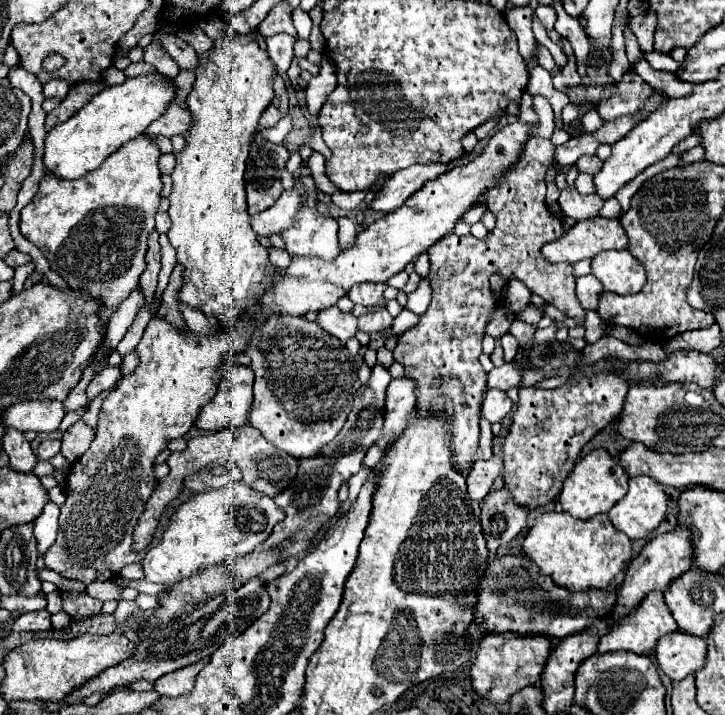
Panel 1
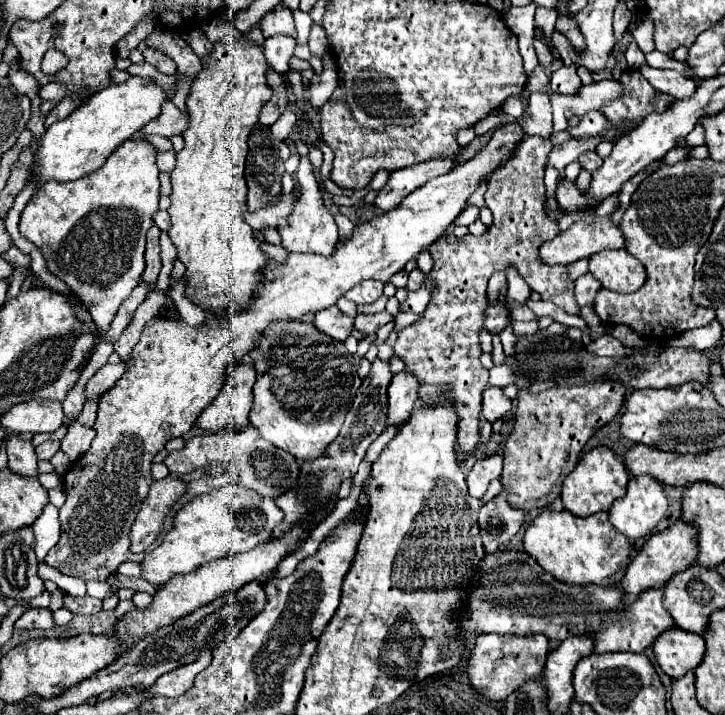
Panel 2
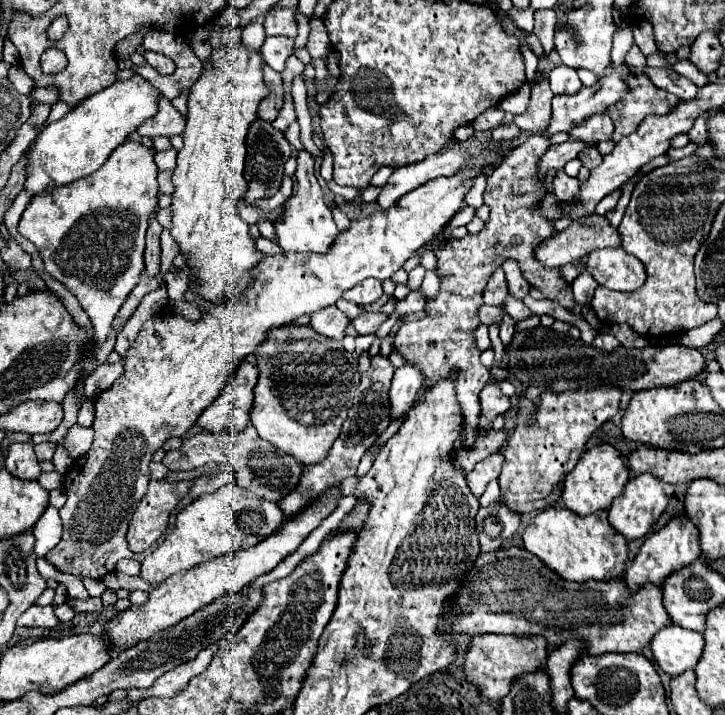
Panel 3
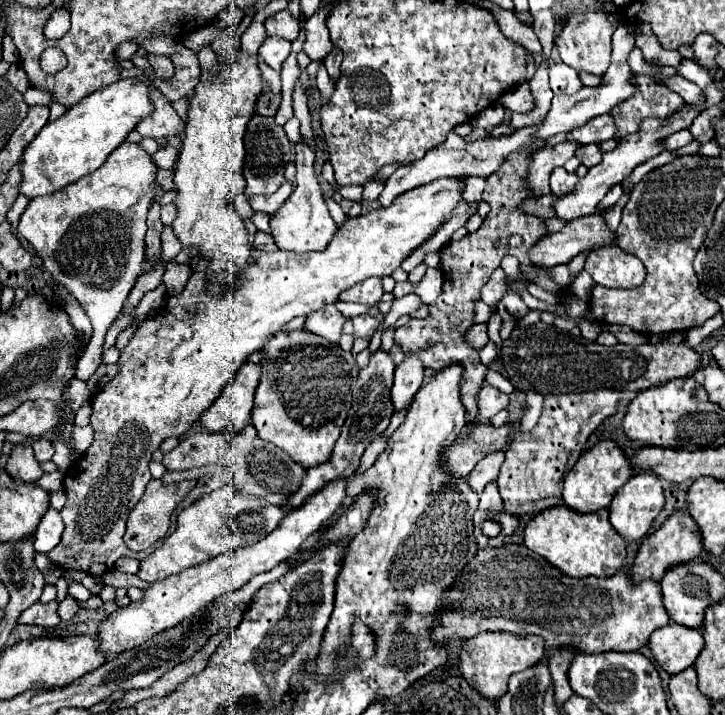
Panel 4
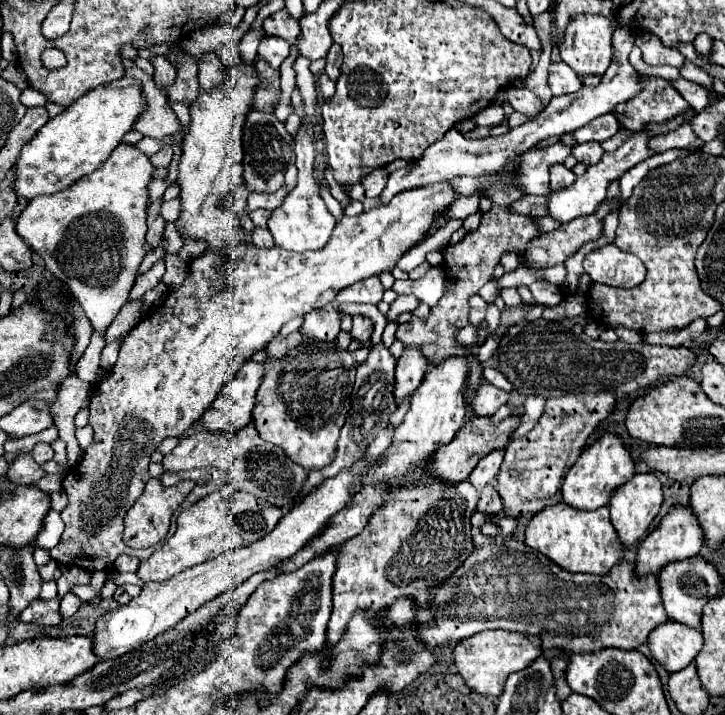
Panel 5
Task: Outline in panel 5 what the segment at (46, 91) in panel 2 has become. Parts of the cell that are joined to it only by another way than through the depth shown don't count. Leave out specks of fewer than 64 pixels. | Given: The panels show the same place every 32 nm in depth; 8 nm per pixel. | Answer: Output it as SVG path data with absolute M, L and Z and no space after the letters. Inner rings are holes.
M28 86L28 88L22 90L22 94L20 94L20 102L24 102L24 106L30 108L30 106L44 106L48 100L44 98L44 94L40 94L40 92L36 92L36 90L32 90L32 88Z

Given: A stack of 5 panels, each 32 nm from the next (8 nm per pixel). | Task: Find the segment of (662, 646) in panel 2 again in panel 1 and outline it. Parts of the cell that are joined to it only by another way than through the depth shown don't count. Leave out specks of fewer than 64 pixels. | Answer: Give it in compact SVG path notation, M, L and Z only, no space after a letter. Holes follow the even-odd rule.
M676 630L660 638L660 642L654 648L654 654L664 674L668 674L676 682L704 666L706 640Z

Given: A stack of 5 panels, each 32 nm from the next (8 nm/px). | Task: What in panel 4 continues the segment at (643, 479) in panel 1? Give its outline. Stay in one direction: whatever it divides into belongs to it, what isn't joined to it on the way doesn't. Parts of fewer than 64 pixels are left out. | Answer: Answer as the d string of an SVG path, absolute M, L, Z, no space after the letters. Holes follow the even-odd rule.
M640 472L640 474L634 474L628 484L624 484L616 498L612 498L612 504L610 504L610 524L616 528L616 532L624 538L626 544L630 542L636 542L640 538L644 538L654 522L654 518L660 514L664 506L664 490L662 490L662 482L658 476L654 474L648 474L648 472Z

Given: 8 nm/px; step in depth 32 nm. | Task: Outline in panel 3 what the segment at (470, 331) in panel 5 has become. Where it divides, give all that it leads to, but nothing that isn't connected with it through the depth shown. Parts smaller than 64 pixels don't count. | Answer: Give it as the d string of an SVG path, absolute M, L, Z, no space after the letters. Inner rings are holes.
M481 324L474 332L476 339L477 347L484 351L491 346L491 340L488 334L488 327L484 324Z

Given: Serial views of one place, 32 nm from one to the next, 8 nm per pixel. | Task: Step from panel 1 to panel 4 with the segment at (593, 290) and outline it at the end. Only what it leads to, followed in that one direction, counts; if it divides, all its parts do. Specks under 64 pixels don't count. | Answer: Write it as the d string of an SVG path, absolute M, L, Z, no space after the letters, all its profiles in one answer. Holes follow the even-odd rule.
M582 272L578 278L576 278L576 282L574 282L574 296L576 298L580 298L580 300L590 300L590 292L592 292L592 288L594 288L594 280L586 274L586 272Z

